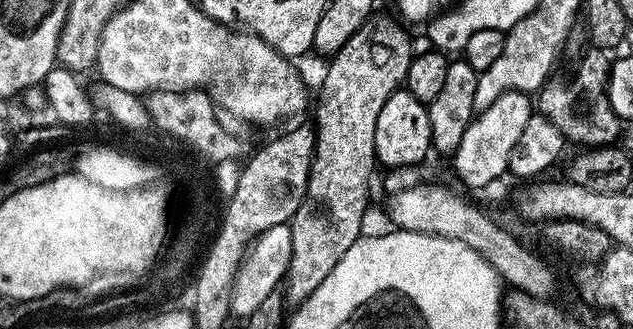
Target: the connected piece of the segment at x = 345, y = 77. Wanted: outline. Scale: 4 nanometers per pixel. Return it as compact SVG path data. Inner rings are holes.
M372 16L359 29L359 34L341 51L330 58L327 74L323 77L323 86L319 89L319 106L315 109L315 155L311 158L311 174L307 184L307 194L297 207L289 224L293 235L293 255L287 268L285 278L285 301L288 306L302 305L321 283L325 283L329 271L341 263L341 255L357 243L363 229L363 216L367 213L367 196L371 193L371 176L377 170L375 155L375 136L377 135L377 115L381 115L381 107L385 107L385 99L393 95L407 80L409 63L413 56L411 37L402 29L394 16Z

